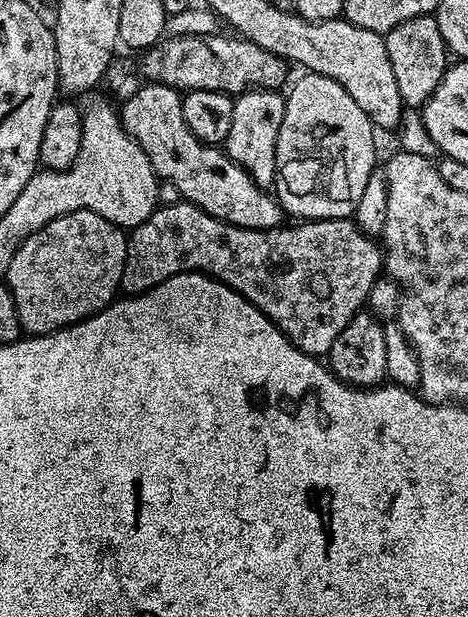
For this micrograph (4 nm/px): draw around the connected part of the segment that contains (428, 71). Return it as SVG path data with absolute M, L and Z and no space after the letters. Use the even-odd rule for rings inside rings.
M433 16L412 18L390 30L384 35L384 40L389 59L395 68L399 94L406 107L424 107L426 100L435 92L435 88L439 88L451 62L451 53L449 47L445 45L439 24Z

